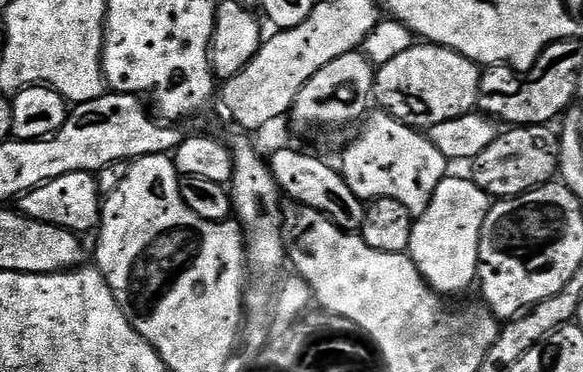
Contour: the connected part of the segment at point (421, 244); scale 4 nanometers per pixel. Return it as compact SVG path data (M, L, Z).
M447 175L436 187L436 195L432 195L432 203L428 203L428 211L420 215L414 222L412 239L408 255L416 263L422 278L437 292L443 295L462 295L466 288L475 284L478 276L478 244L480 231L484 227L484 219L488 215L492 199L469 176L454 177Z

